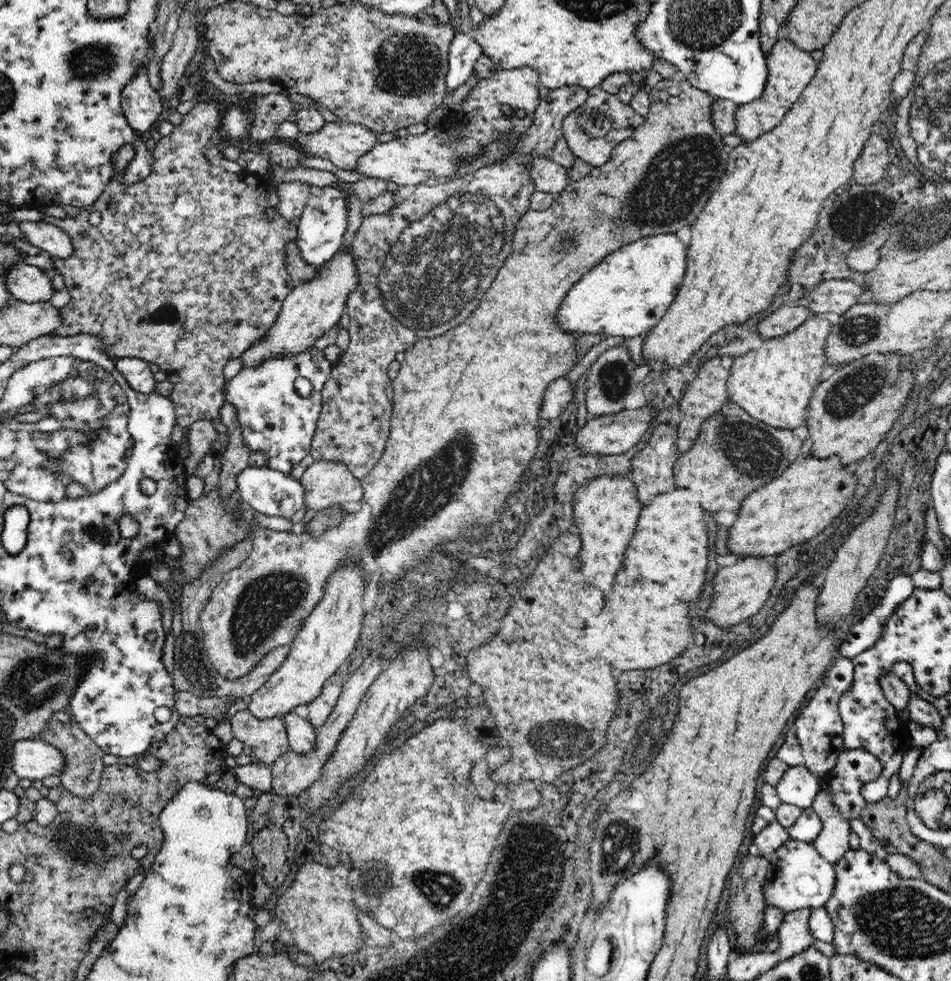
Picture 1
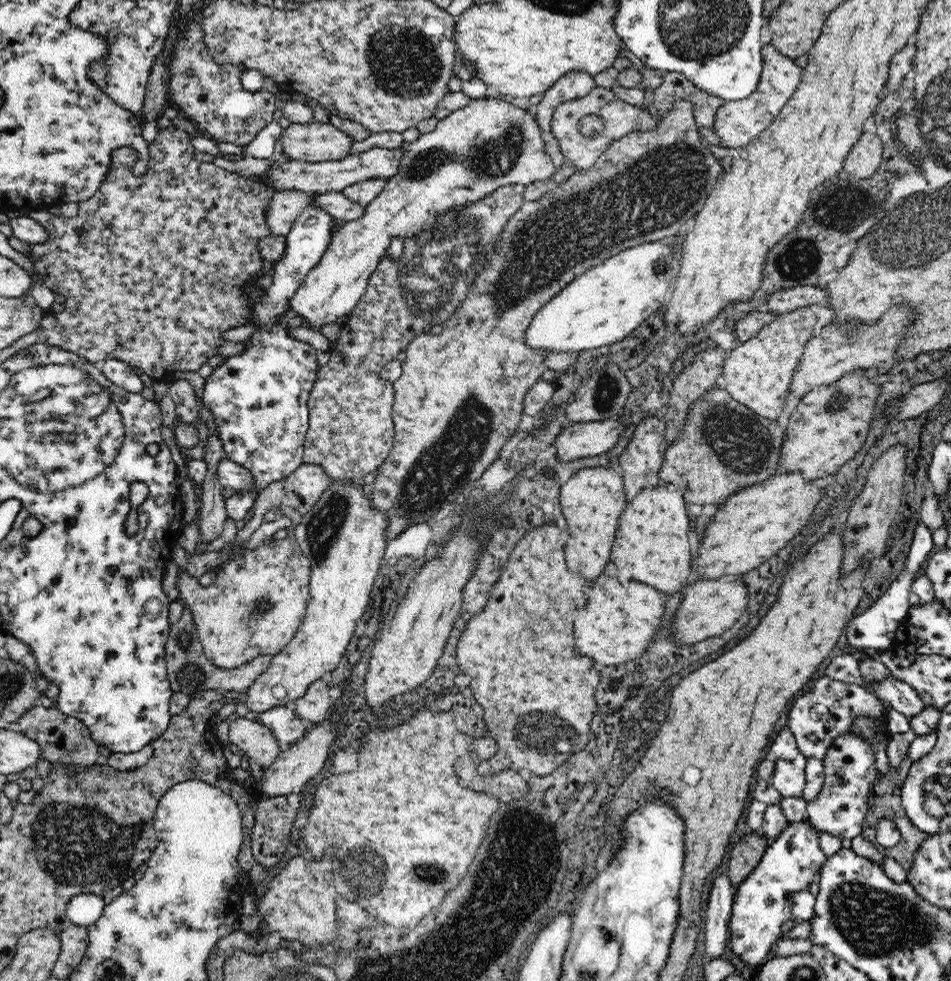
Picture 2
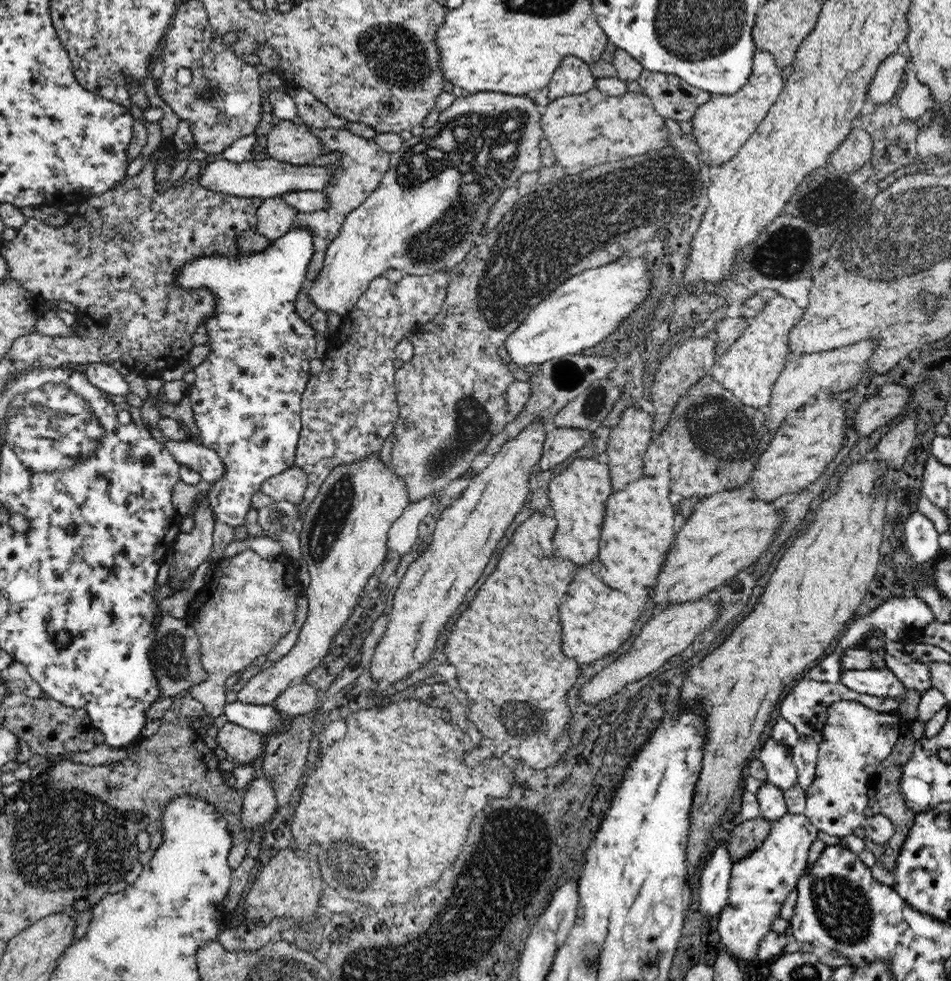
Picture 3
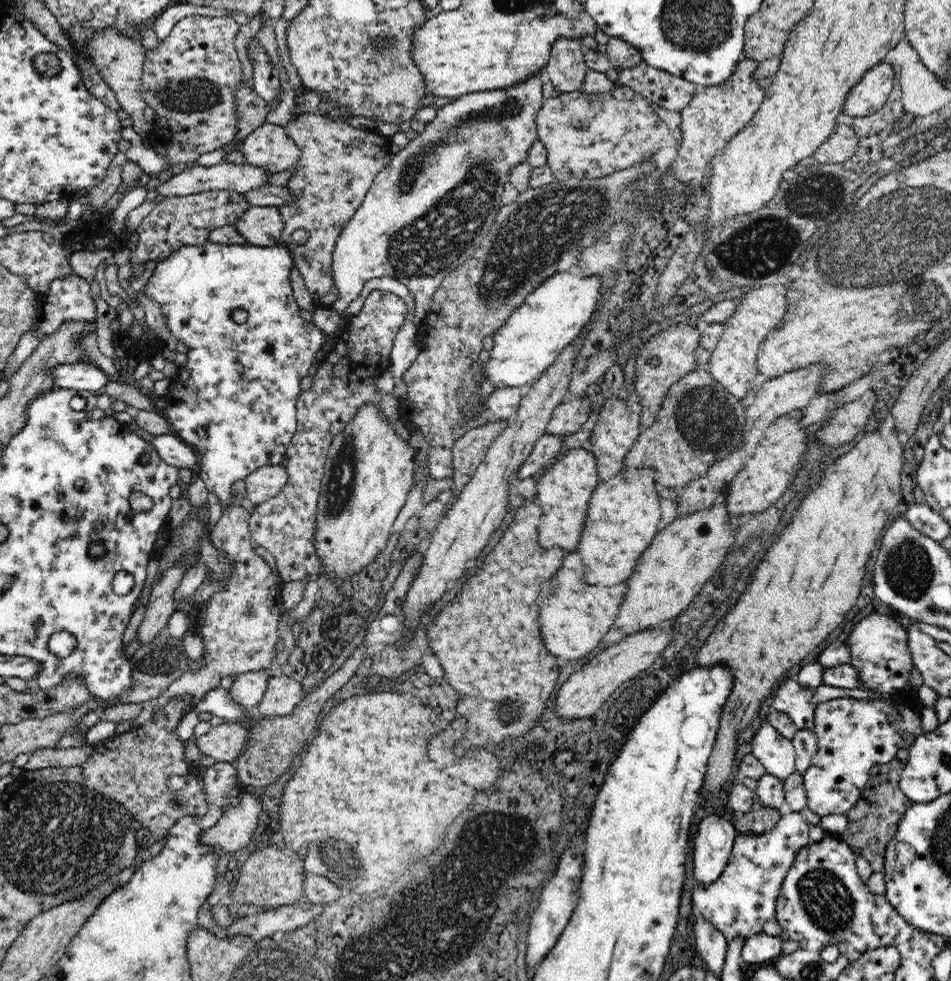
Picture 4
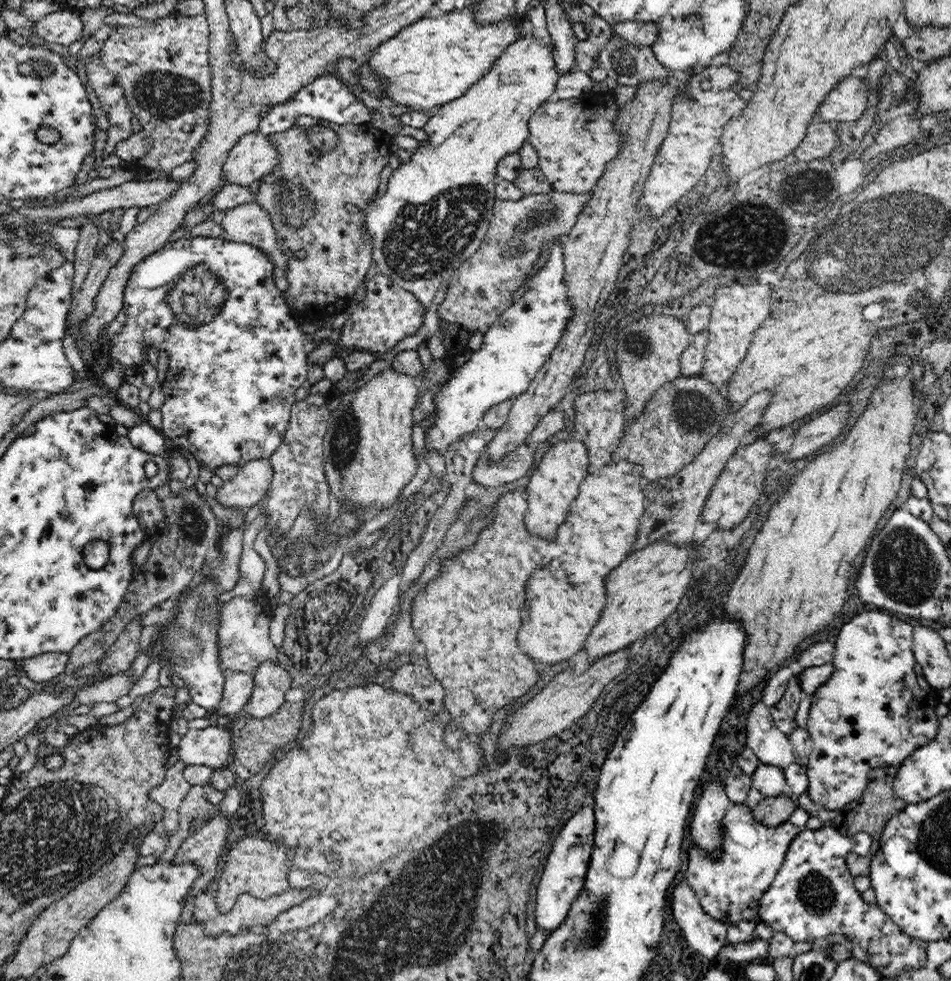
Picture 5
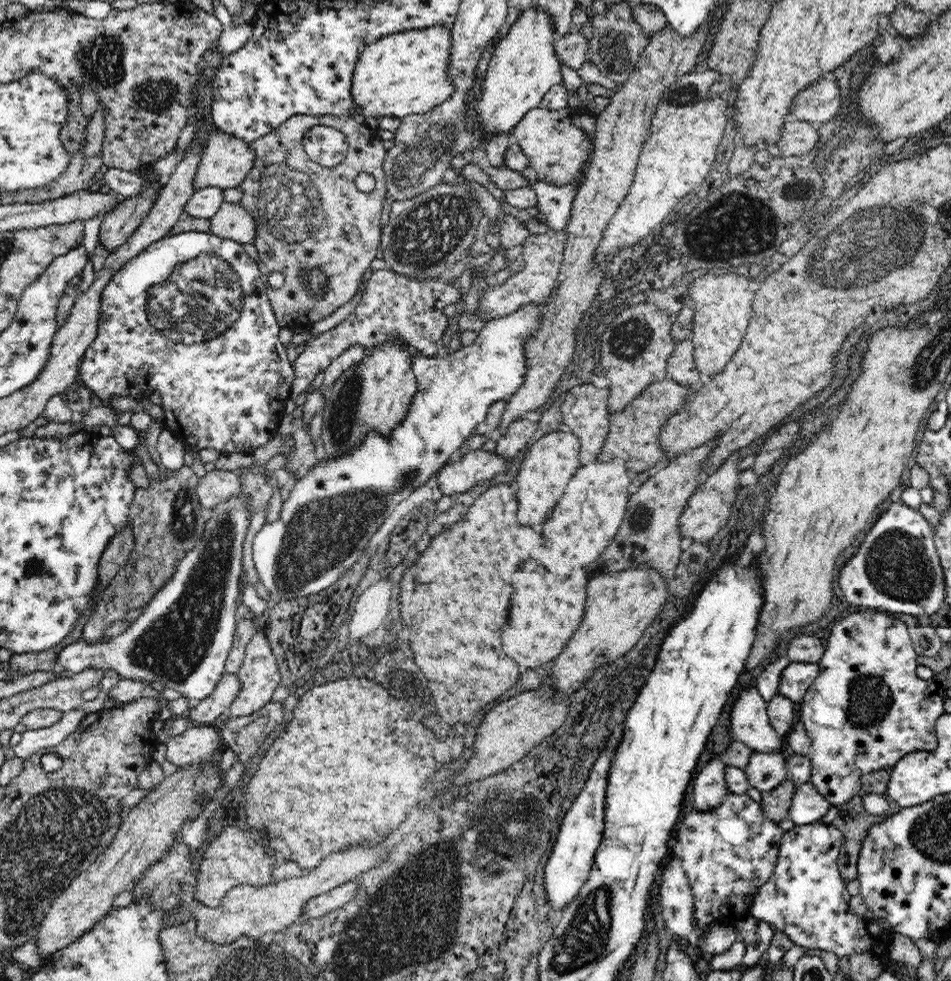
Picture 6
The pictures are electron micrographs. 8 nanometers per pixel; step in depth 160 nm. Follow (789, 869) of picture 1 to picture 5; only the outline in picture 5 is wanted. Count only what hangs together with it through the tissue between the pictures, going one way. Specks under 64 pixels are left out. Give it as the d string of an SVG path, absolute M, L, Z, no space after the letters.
M732 804L722 818L722 848L714 857L708 857L704 850L691 841L688 868L685 880L696 893L699 903L714 920L732 925L740 920L758 920L758 902L776 878L790 842L802 829L789 820L770 828L760 824L745 804Z

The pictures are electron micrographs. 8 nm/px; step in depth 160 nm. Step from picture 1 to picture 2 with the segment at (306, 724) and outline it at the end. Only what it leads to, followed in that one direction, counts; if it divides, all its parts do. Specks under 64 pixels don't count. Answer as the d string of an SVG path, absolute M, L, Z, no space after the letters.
M286 705L276 706L259 713L256 721L260 721L262 725L270 729L282 751L302 740L307 733L304 722L298 717L296 711Z

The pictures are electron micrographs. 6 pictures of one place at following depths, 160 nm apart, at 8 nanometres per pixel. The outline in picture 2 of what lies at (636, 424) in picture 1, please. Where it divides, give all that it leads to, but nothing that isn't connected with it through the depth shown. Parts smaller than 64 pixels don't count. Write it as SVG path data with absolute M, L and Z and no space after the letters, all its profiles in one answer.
M608 419L572 423L556 436L555 459L570 462L586 456L598 456L612 450L620 440L620 434L626 430L624 420Z

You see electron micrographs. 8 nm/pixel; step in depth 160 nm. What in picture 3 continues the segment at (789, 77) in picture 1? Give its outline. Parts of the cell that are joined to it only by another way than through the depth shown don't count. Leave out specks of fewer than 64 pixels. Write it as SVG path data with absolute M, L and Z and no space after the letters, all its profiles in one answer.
M756 51L753 59L753 70L749 82L732 95L718 95L705 104L698 106L692 125L693 139L698 146L700 160L705 164L722 166L727 160L738 154L742 144L761 126L770 106L776 103L785 88L782 69L775 64L772 53Z

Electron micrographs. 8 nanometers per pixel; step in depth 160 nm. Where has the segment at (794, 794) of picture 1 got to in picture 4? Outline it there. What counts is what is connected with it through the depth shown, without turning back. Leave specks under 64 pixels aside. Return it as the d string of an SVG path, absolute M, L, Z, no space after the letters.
M768 721L753 738L751 752L765 766L765 771L780 780L795 772L795 748Z

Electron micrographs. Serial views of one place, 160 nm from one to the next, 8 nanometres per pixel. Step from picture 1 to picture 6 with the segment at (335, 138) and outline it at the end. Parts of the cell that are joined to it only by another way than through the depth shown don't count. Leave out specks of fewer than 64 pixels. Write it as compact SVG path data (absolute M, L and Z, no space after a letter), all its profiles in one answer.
M210 128L209 134L211 138L202 152L194 187L214 186L222 190L240 187L254 166L254 149L244 140L218 130Z

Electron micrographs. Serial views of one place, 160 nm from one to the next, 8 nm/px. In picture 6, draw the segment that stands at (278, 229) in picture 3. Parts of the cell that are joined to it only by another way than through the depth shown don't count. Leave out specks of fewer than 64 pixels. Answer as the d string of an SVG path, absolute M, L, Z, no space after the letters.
M225 202L209 221L210 232L220 238L239 243L254 243L256 221L252 214L238 203Z

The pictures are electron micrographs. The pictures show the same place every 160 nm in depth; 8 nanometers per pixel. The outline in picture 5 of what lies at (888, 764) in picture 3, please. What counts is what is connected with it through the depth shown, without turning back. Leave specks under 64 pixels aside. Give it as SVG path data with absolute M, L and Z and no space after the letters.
M890 765L887 767L878 767L871 769L867 774L868 788L857 799L849 802L845 808L842 808L838 814L837 829L846 836L852 838L857 832L866 832L870 834L873 841L870 846L870 852L866 857L858 856L855 854L846 855L846 865L850 869L850 873L857 877L858 875L868 875L870 872L870 862L876 857L880 850L880 838L886 823L895 815L898 814L907 804L904 799L898 798L893 791L893 779L897 775L898 766Z

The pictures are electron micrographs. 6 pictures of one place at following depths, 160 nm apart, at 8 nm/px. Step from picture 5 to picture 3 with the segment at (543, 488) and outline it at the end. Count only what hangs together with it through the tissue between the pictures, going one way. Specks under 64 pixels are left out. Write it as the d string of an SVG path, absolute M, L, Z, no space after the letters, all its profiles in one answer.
M576 458L568 468L550 481L548 487L548 496L557 520L553 549L557 556L574 560L574 564L590 564L598 558L606 500L614 491L608 464L599 462L596 458Z

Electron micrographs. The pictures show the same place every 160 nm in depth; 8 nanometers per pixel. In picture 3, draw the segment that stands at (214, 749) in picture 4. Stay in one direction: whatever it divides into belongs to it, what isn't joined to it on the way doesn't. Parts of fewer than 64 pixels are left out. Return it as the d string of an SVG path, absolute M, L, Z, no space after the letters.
M228 721L218 730L217 739L215 739L216 751L232 759L236 765L252 765L264 752L263 738L264 736L256 731Z

